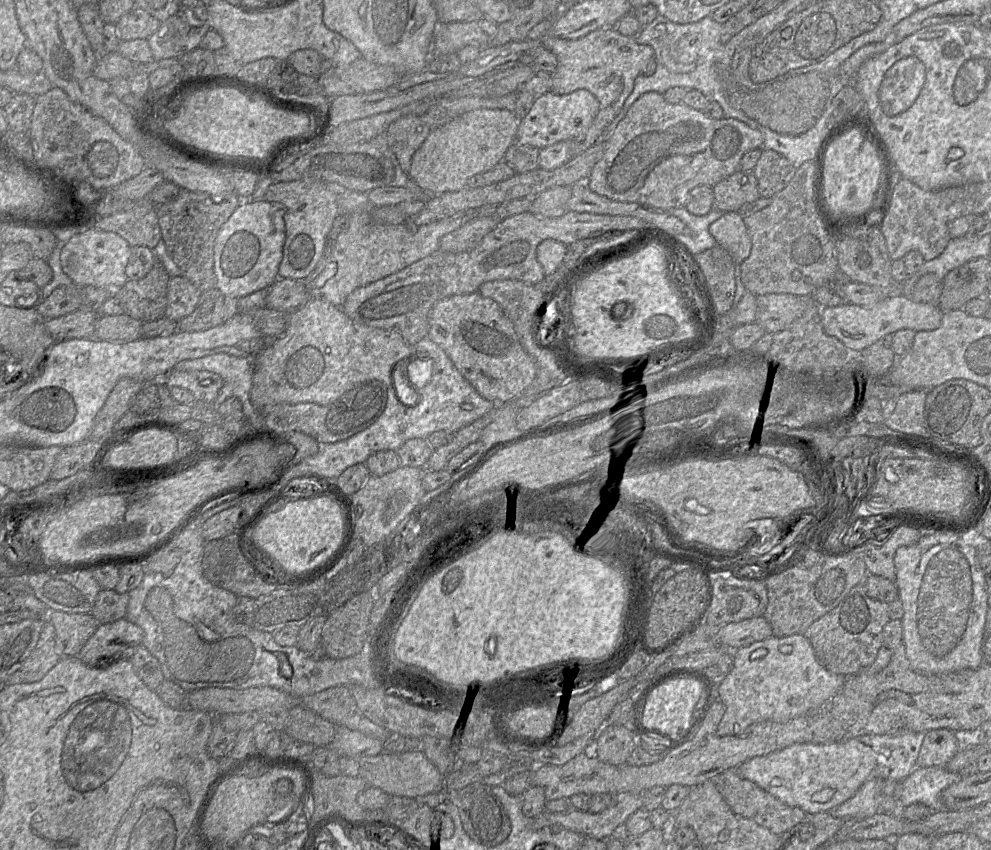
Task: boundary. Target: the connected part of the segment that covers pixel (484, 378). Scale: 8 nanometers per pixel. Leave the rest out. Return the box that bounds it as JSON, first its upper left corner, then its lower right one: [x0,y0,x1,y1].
[427,291,536,403]

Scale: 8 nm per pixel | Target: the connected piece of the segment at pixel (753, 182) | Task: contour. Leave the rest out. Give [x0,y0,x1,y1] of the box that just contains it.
[712,170,760,212]

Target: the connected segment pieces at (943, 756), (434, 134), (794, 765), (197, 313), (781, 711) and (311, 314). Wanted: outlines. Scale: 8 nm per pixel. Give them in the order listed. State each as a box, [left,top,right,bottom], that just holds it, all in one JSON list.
[[917,729,962,768],[409,109,519,195],[737,738,877,815],[178,287,238,331],[717,634,847,735],[250,298,414,412]]

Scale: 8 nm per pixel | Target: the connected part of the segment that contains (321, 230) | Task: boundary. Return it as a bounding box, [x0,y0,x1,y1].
[263,178,340,280]

